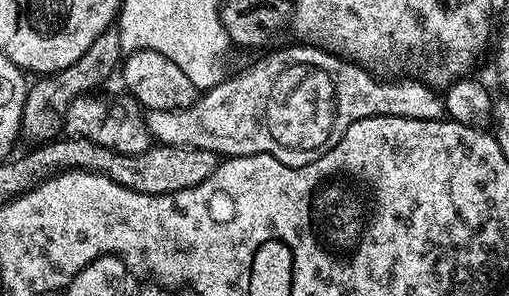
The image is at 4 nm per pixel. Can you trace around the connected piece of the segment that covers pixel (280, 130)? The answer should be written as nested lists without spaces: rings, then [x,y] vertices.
[[[297,45],[301,47],[285,47],[282,51],[273,52],[267,59],[255,64],[250,71],[245,71],[242,75],[233,75],[230,79],[225,79],[222,83],[217,83],[209,92],[200,94],[192,106],[182,111],[152,111],[148,114],[147,122],[152,138],[158,144],[167,147],[194,147],[195,149],[207,149],[213,151],[218,157],[232,157],[234,155],[270,155],[283,165],[292,167],[302,167],[311,161],[319,161],[323,153],[327,153],[347,133],[347,129],[355,121],[363,121],[367,117],[407,117],[408,119],[439,119],[445,115],[445,104],[442,96],[427,83],[422,83],[410,79],[402,81],[386,81],[365,70],[364,67],[350,63],[348,59],[342,59],[340,55],[334,55],[332,51],[323,51],[320,47],[312,45]]]

